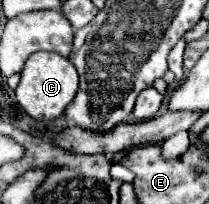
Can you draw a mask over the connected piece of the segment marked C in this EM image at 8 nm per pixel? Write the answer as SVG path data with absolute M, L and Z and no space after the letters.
M36 52L26 60L22 80L16 88L18 104L36 120L54 120L64 114L66 106L74 100L78 90L78 72L72 62L54 52Z

